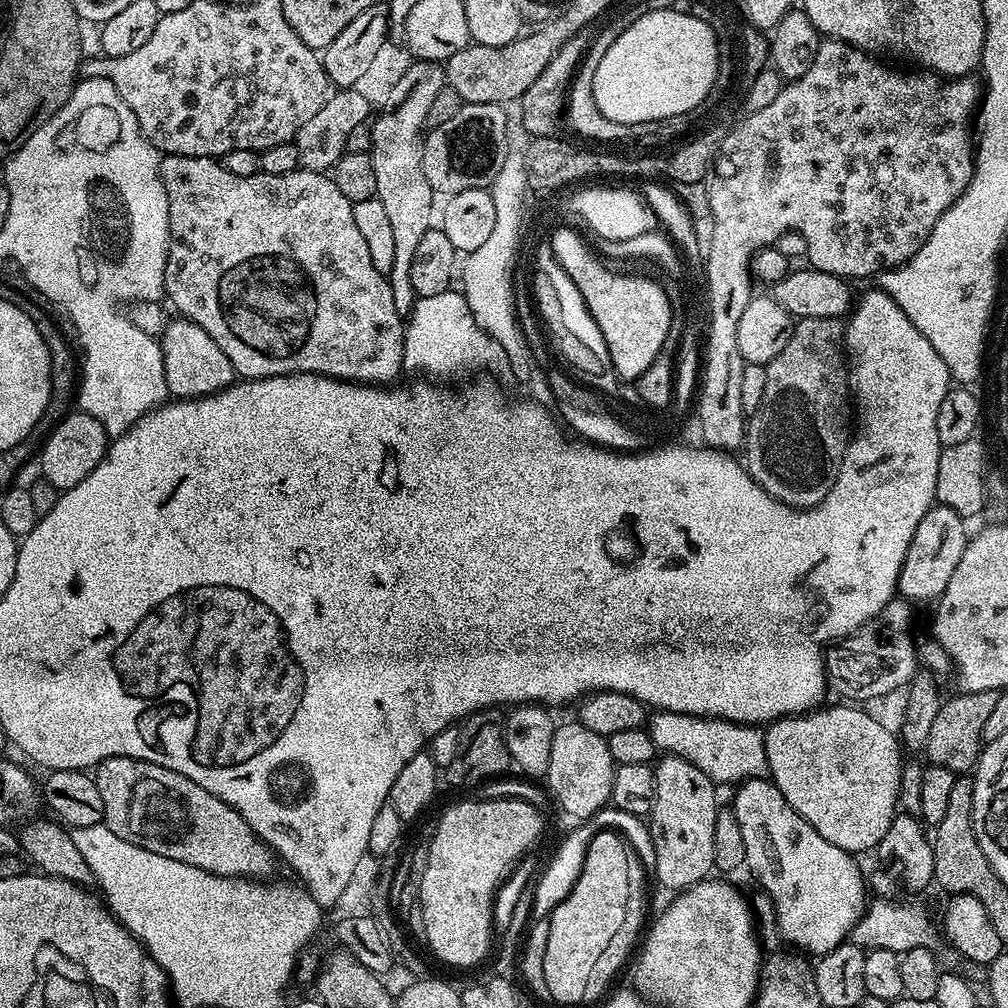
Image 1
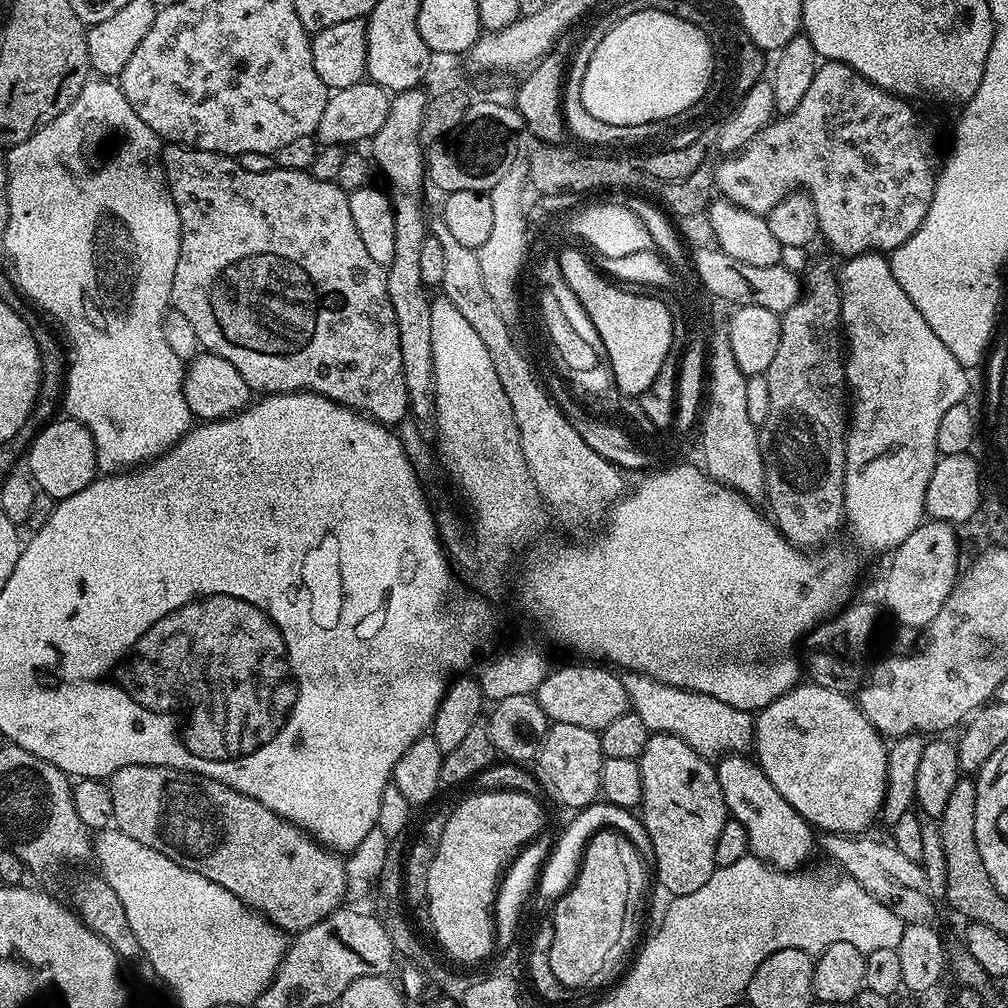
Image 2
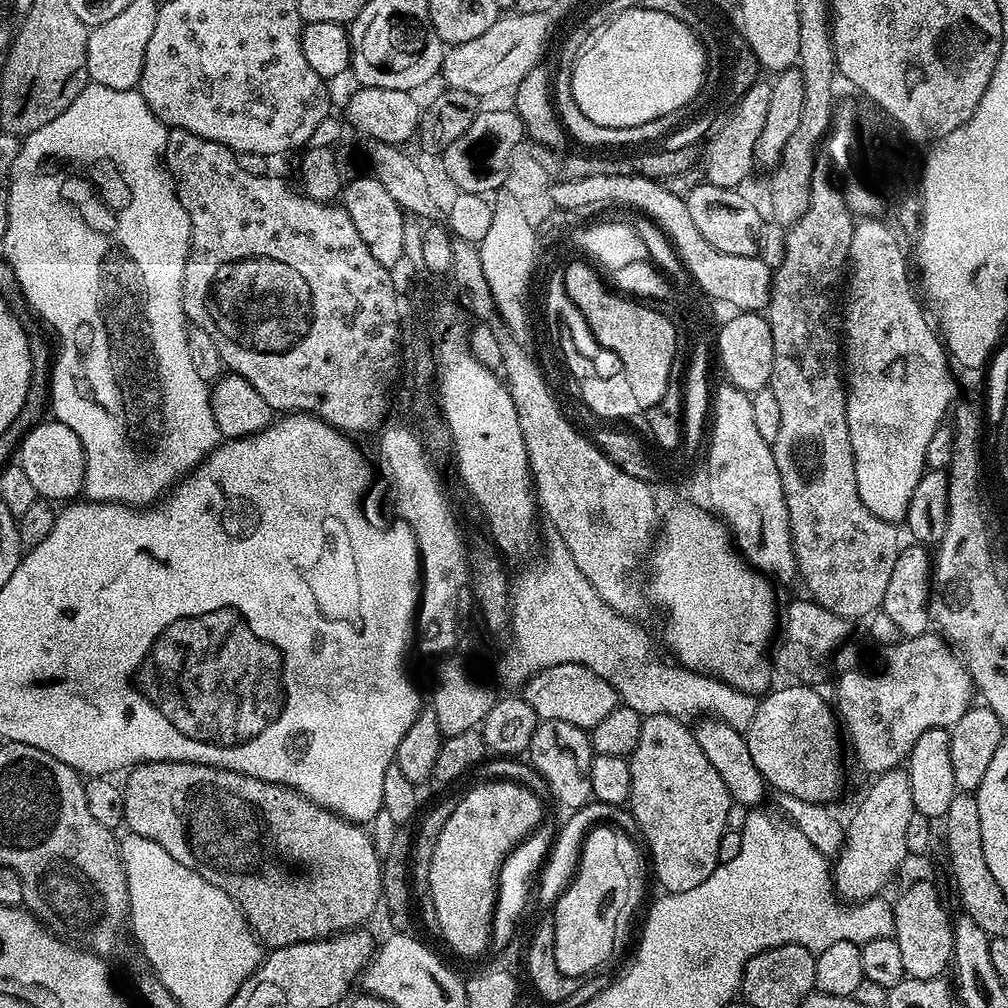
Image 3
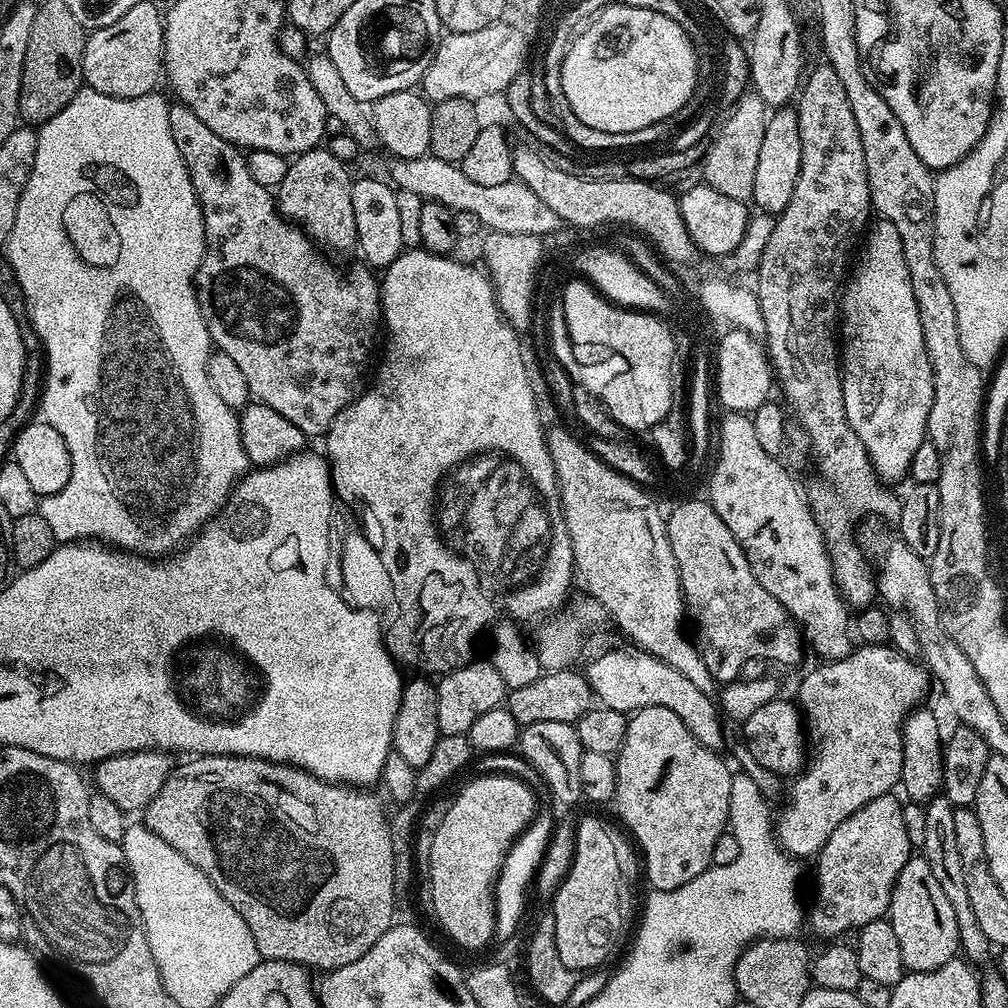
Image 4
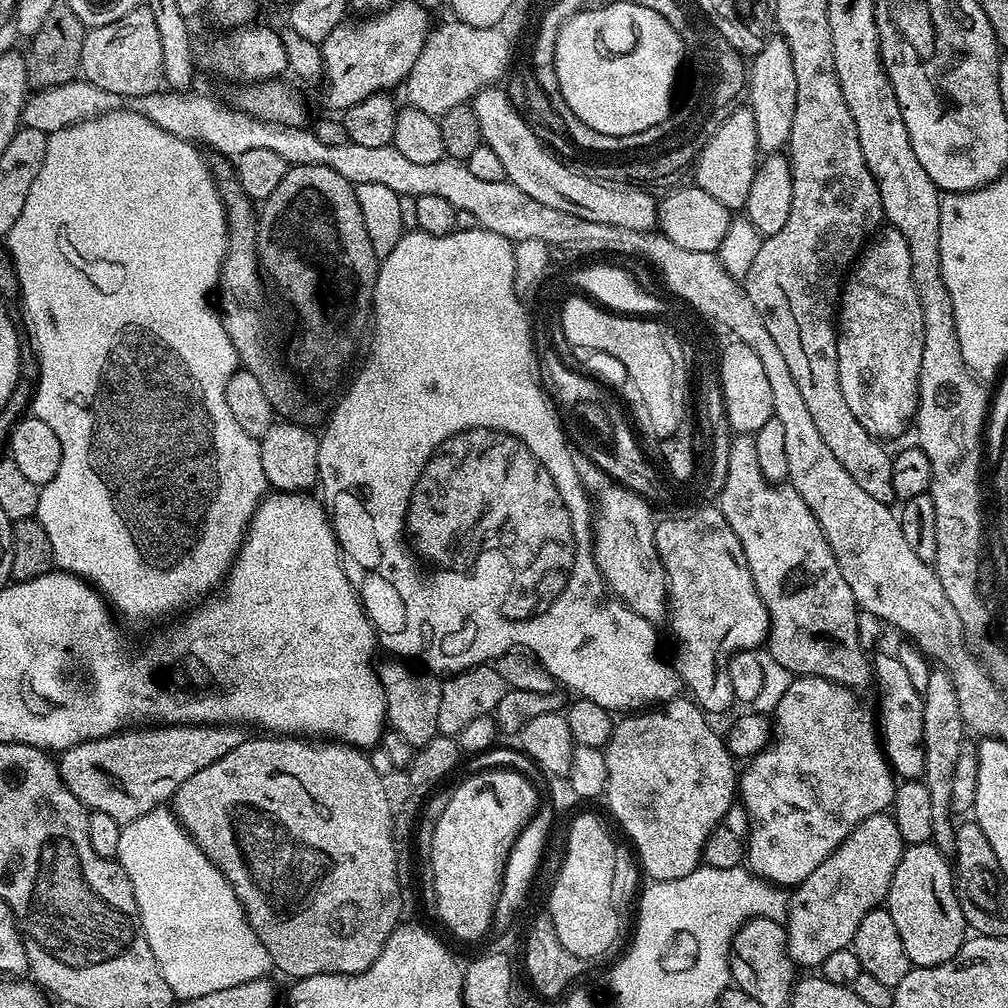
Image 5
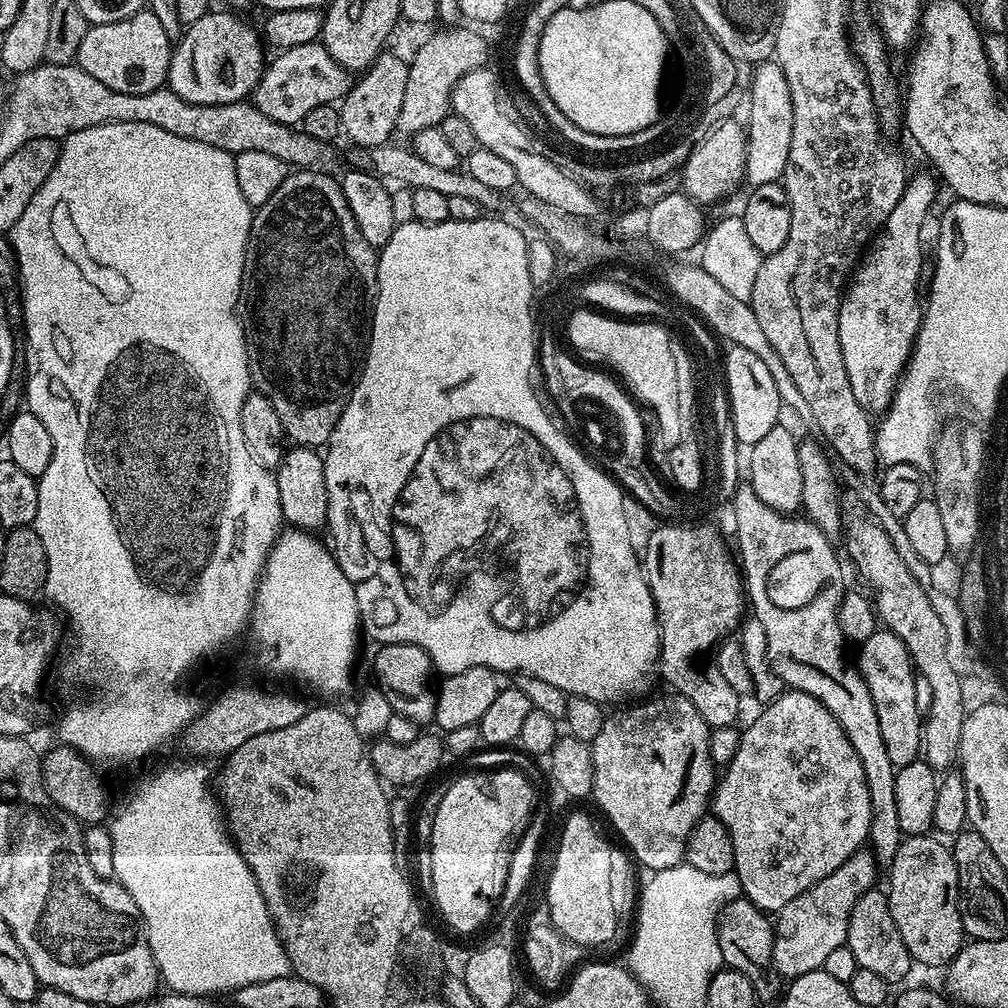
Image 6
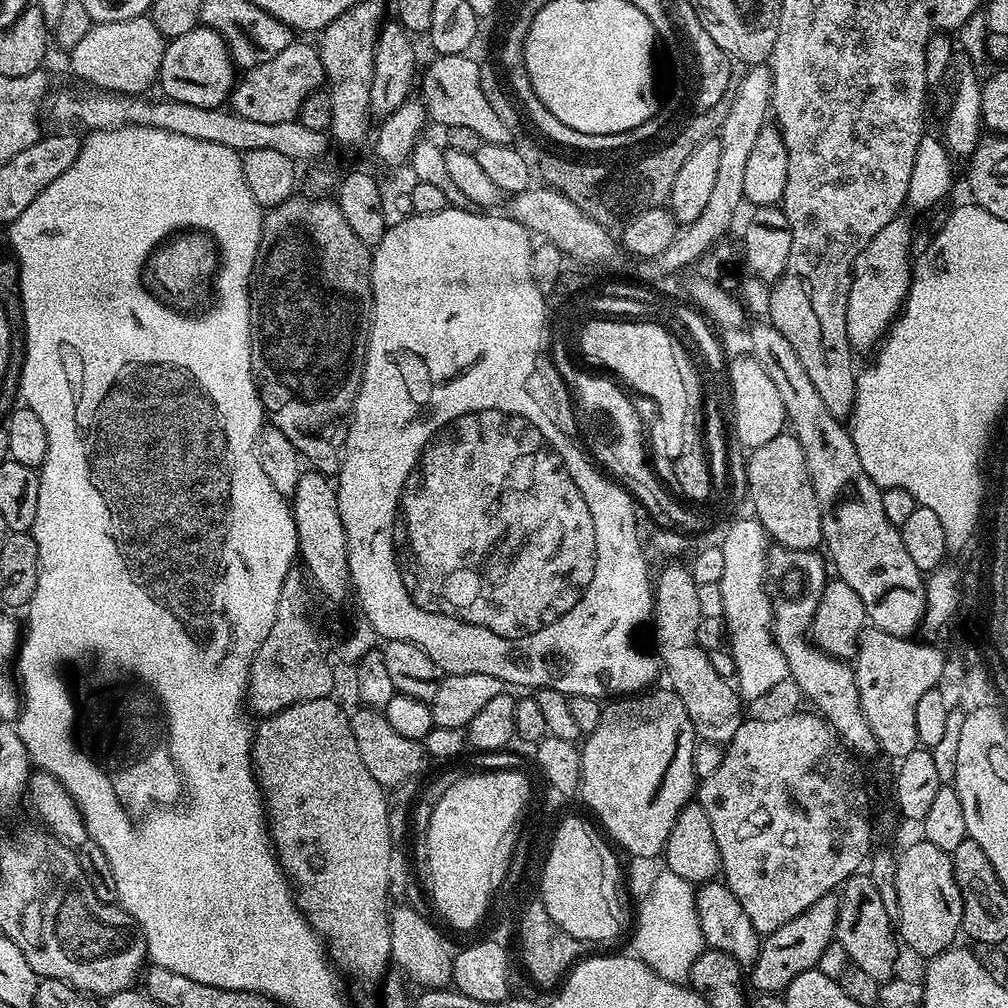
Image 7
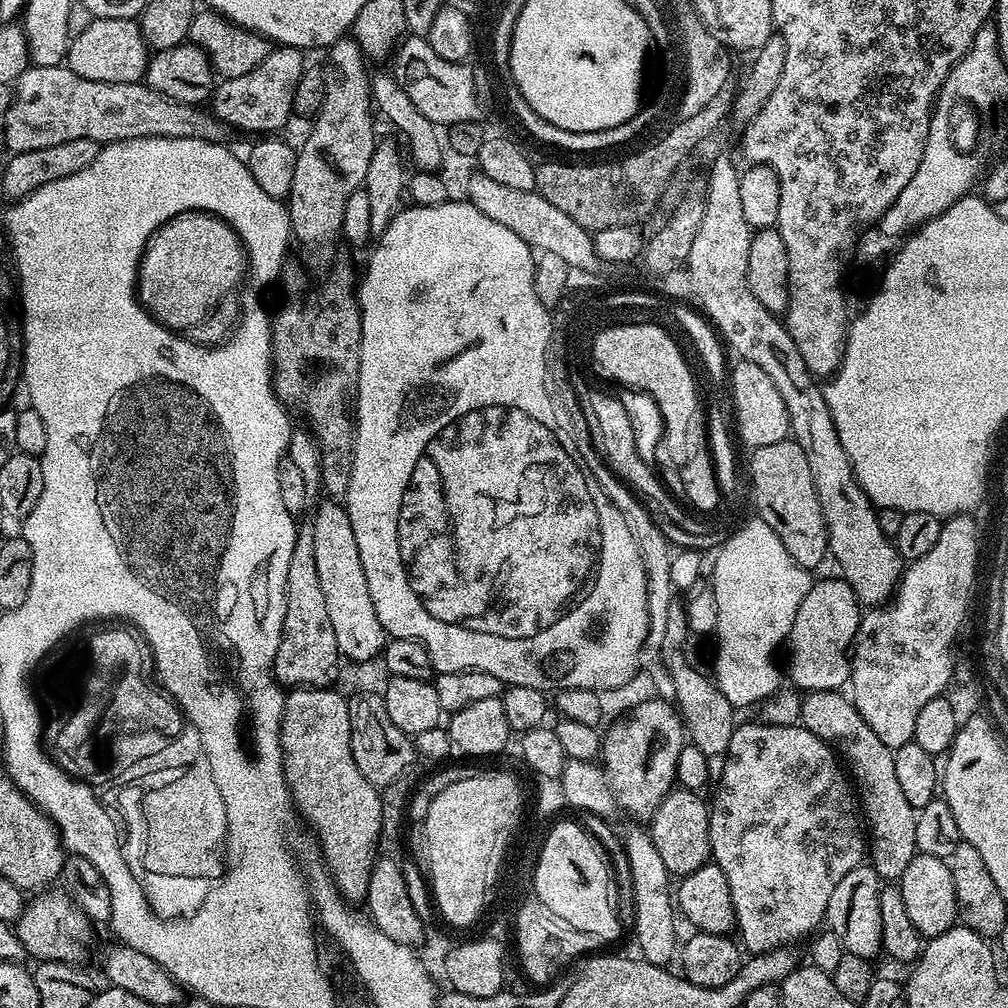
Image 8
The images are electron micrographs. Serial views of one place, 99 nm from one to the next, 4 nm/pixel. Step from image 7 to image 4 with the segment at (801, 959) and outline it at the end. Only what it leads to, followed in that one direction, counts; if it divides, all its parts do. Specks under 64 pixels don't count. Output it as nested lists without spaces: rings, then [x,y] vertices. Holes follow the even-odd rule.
[[[897,796],[874,798],[862,810],[854,810],[820,848],[815,861],[816,893],[812,908],[810,904],[806,912],[807,927],[812,927],[814,935],[840,938],[843,932],[855,933],[870,922],[887,917],[898,874],[914,855],[914,846],[906,835],[904,804]]]

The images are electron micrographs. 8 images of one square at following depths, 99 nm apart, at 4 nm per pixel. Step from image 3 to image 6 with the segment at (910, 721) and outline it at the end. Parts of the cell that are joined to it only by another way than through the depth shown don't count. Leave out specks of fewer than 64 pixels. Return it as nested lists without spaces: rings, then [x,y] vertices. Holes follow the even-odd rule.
[[[784,690],[780,695],[763,705],[761,712],[752,720],[752,725],[741,731],[738,750],[734,750],[734,758],[723,769],[722,775],[716,781],[716,789],[712,791],[711,815],[716,816],[722,826],[730,834],[730,842],[734,842],[734,871],[743,899],[749,900],[756,908],[765,914],[778,914],[786,906],[786,902],[794,902],[798,894],[810,890],[814,882],[822,882],[826,874],[834,874],[838,866],[852,857],[855,852],[865,847],[870,830],[870,786],[866,786],[866,770],[862,770],[862,758],[854,754],[854,746],[850,746],[850,738],[846,738],[844,727],[814,698],[805,692]]]

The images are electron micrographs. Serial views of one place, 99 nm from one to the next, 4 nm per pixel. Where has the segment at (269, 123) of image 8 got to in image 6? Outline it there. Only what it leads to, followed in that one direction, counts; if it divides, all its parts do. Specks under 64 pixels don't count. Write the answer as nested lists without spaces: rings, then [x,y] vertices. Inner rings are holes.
[[[306,42],[306,46],[294,46],[283,49],[276,57],[267,61],[258,86],[252,91],[250,100],[266,118],[274,118],[274,122],[282,122],[293,126],[299,125],[306,118],[306,113],[314,110],[314,106],[336,104],[344,99],[350,89],[350,74],[324,49],[323,43]]]

